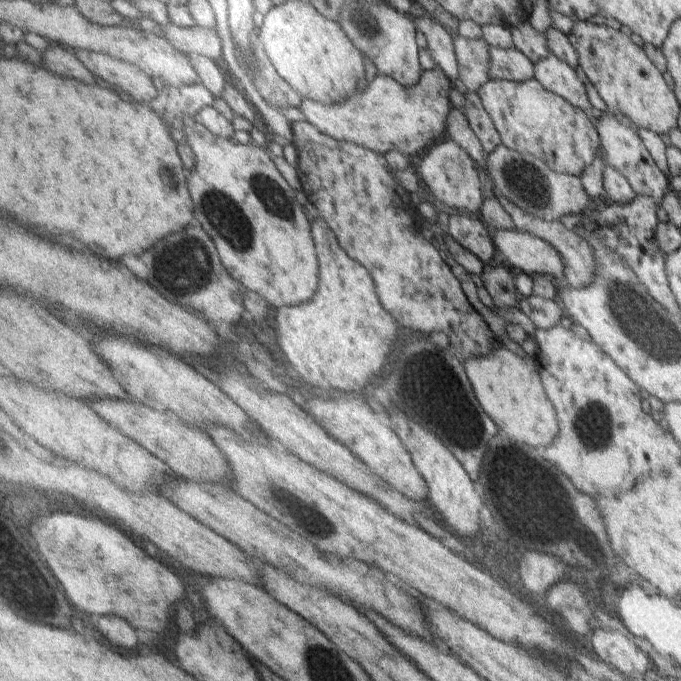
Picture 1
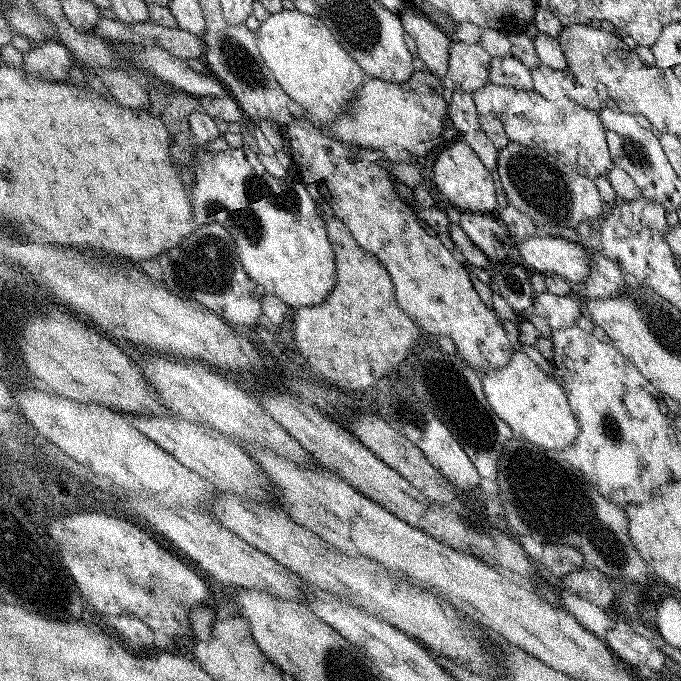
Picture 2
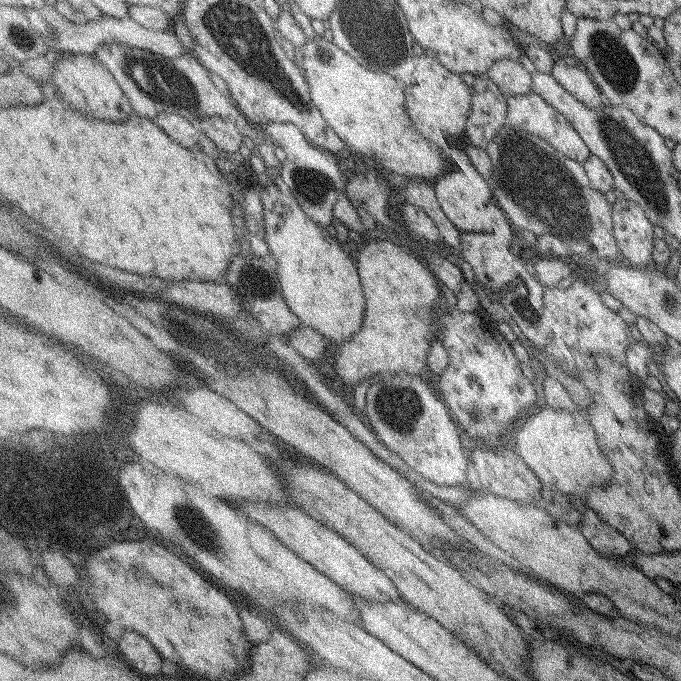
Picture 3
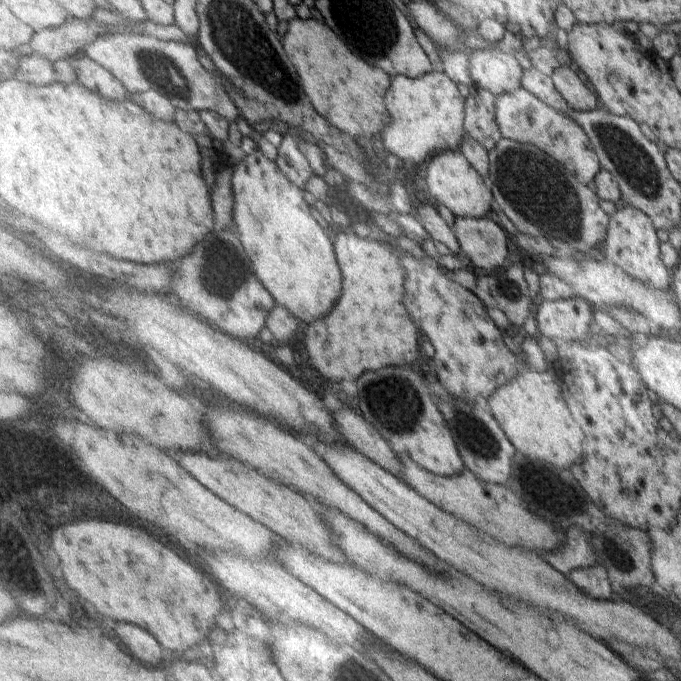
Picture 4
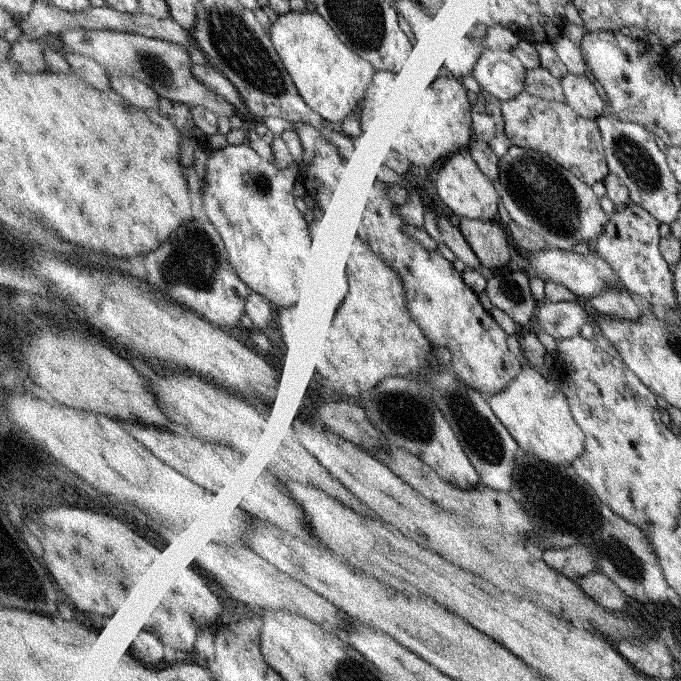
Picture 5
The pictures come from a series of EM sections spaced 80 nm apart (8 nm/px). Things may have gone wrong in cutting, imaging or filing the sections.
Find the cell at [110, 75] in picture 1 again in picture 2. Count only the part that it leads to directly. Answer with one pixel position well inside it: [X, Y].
[125, 89]

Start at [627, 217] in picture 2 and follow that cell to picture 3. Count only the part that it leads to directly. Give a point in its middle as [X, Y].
[634, 231]

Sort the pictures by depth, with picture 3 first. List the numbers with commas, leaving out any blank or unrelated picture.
3, 4, 5, 2, 1

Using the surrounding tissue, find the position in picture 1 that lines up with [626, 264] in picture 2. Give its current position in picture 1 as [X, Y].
[616, 266]

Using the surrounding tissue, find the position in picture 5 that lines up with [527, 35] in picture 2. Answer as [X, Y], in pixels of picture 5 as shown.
[551, 40]

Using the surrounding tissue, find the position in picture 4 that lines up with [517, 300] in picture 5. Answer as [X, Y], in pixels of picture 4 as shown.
[510, 296]

